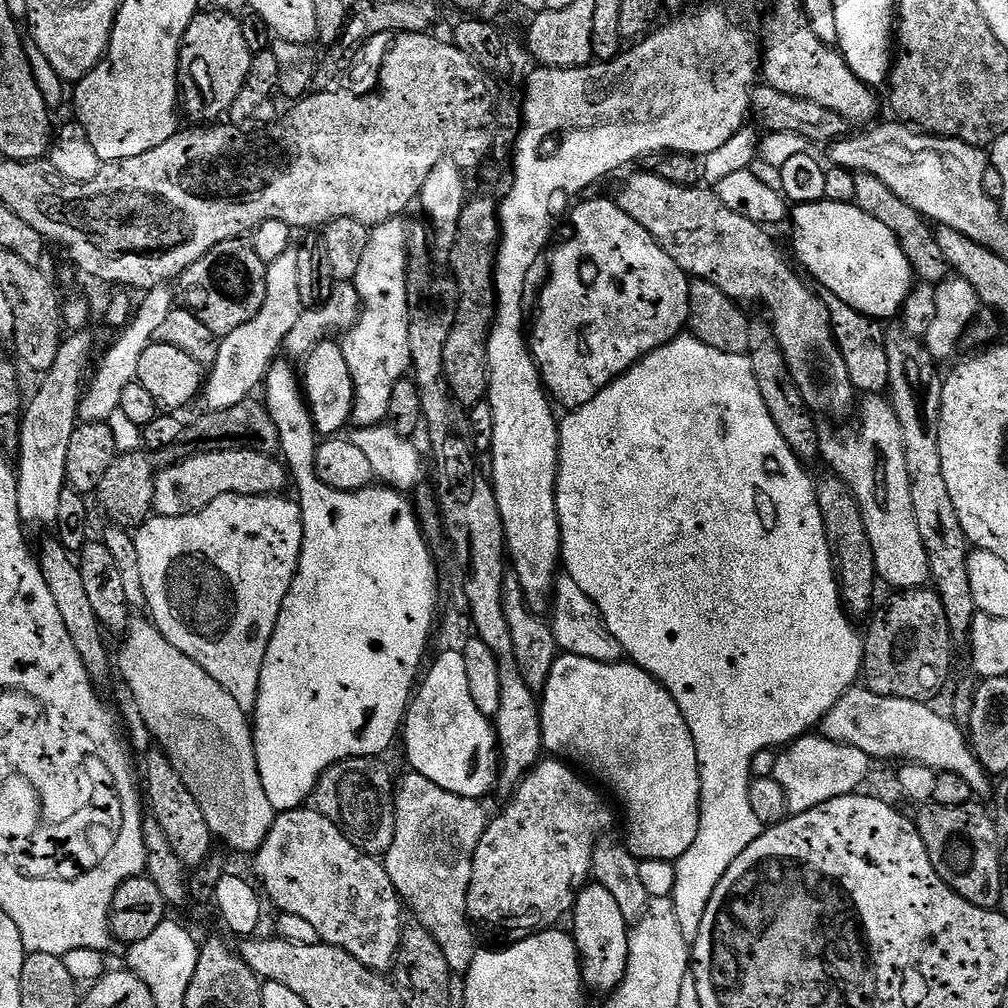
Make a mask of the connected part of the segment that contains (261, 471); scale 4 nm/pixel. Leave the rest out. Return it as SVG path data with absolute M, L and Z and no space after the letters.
M258 450L198 452L157 471L152 506L157 516L188 516L210 506L210 502L214 502L214 498L219 496L275 496L283 493L284 476L286 480L285 465L276 456L267 456Z

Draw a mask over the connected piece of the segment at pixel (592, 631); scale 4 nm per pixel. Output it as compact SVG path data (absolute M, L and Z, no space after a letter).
M567 574L557 575L556 586L550 597L550 623L556 647L561 653L578 658L590 658L603 664L618 664L625 659L623 646L604 625L600 611L594 606L586 590L582 590L582 586L578 586L578 582L574 582L574 578Z

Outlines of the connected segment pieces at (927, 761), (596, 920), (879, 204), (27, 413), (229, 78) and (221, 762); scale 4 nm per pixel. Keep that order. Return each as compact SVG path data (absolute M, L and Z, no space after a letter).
M853 686L820 720L818 732L828 741L858 747L873 760L898 760L922 764L939 773L958 774L970 786L973 797L991 797L994 791L992 778L973 754L965 731L951 717L944 716L925 701L886 698L866 687Z
M597 882L589 883L576 895L576 904L570 913L570 935L576 942L576 953L580 955L582 984L589 993L611 994L626 978L628 965L628 934L630 921L622 916L617 900Z
M857 172L856 185L856 207L870 214L870 218L878 218L878 222L882 222L882 226L886 226L886 230L890 230L890 234L898 238L898 246L902 246L902 254L906 254L915 279L933 286L939 286L949 279L950 269L946 262L946 254L942 254L942 246L938 246L933 225L925 220L922 214L918 214L914 206L906 206L906 202L902 202L902 198L898 198L898 194L894 194L894 190L890 190L890 186L882 182L882 178Z
M76 330L69 336L72 337L69 340L67 337L61 343L58 358L54 358L54 366L43 373L41 380L44 381L41 382L40 389L33 394L29 404L27 401L20 418L20 447L14 467L20 519L28 526L55 525L58 518L58 494L62 494L68 479L66 454L70 451L70 434L74 434L78 427L82 387L86 382L86 373L93 363L92 336L88 330Z
M211 10L197 12L180 47L182 108L188 111L192 122L216 122L231 113L234 98L248 87L253 55L250 46L246 46L239 15Z
M133 615L121 640L124 641L120 644L120 653L114 656L115 667L116 664L120 667L120 676L149 734L160 743L157 744L159 751L167 754L174 770L178 770L186 784L186 790L194 794L194 802L202 806L202 815L213 837L236 852L255 854L262 842L266 842L266 834L270 834L270 826L278 814L270 798L266 798L266 790L262 790L249 713L244 712L242 706L238 706L238 702L234 702L234 698L230 698L230 694L226 694L226 690L222 690L222 686L218 686L202 666L198 666L198 662L194 662L194 658L186 658L178 646L170 646L151 619Z

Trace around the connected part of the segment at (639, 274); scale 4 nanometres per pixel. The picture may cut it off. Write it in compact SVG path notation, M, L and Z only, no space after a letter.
M585 199L580 203L570 212L576 227L572 237L556 253L551 253L552 269L540 292L536 321L530 324L530 347L536 369L551 399L558 404L560 400L564 410L581 408L598 398L622 373L681 335L688 322L689 273L683 272L655 238L620 209L615 199Z

